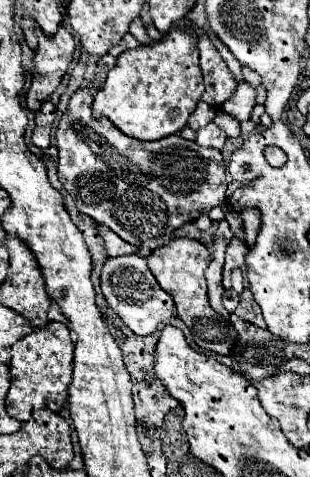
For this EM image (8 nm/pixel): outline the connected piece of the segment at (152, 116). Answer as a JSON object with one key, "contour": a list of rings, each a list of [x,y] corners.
{"contour":[[[173,27],[159,43],[141,45],[137,49],[123,51],[117,57],[115,67],[107,73],[105,85],[97,91],[93,101],[95,117],[107,117],[113,125],[123,131],[125,135],[139,139],[139,141],[157,141],[181,131],[189,115],[195,111],[201,95],[205,91],[201,67],[199,67],[199,49],[197,49],[197,35],[191,27]]]}

